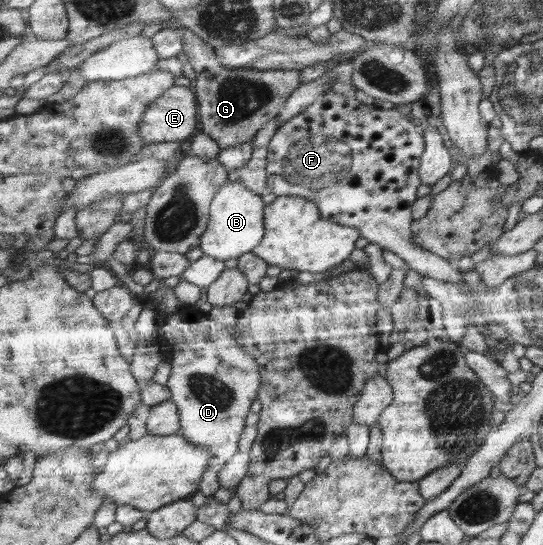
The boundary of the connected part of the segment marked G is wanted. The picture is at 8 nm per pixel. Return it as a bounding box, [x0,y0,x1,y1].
[165,21,301,150]

